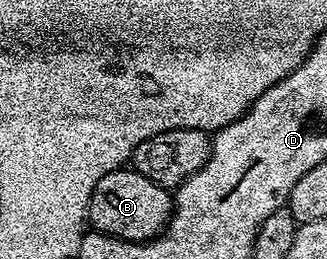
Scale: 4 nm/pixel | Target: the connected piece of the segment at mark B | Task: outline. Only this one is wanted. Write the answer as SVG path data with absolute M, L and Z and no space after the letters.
M131 167L116 169L102 175L90 195L87 224L95 232L123 241L149 241L159 236L167 226L174 211L174 197L157 181L146 179L146 175Z

